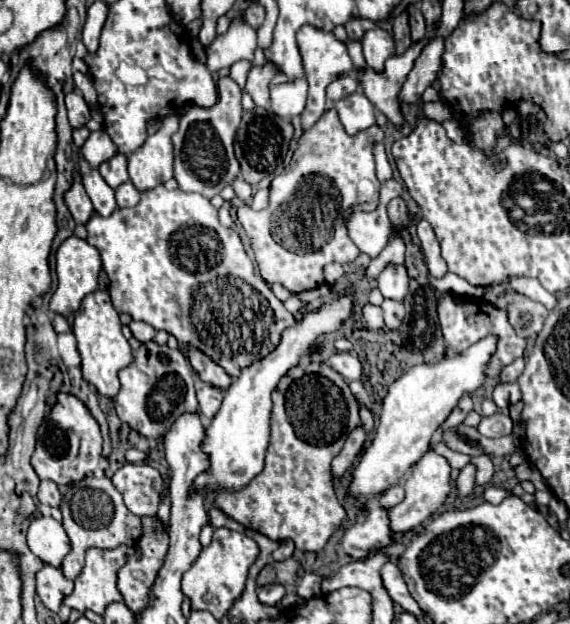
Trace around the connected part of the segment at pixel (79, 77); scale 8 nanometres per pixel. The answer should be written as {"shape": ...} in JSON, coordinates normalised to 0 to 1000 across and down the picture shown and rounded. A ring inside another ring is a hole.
{"shape":[[[133,114],[128,119],[132,141],[140,146],[158,171],[170,170],[172,152],[163,138],[158,119]]]}

